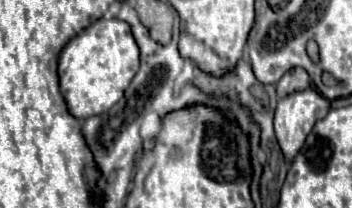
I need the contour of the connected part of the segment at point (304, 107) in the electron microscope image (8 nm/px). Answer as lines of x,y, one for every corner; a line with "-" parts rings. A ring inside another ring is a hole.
314,89
296,91
278,101
274,131
286,161
292,161
294,155
302,149
306,135
312,131
316,119
324,117
330,109
330,101
324,99

